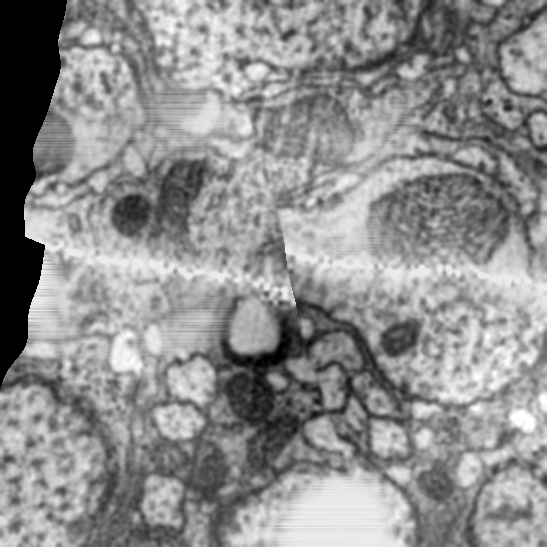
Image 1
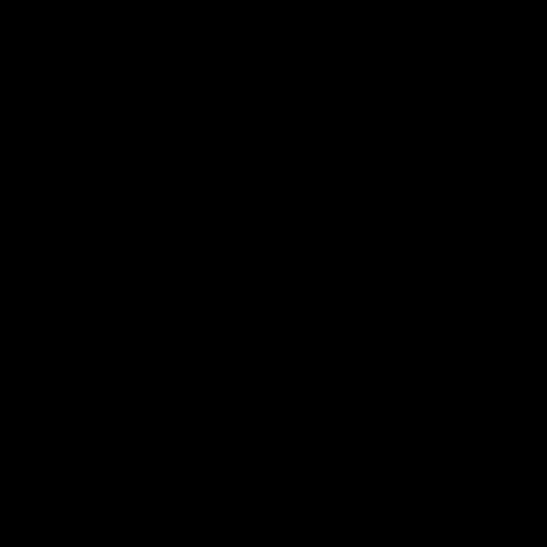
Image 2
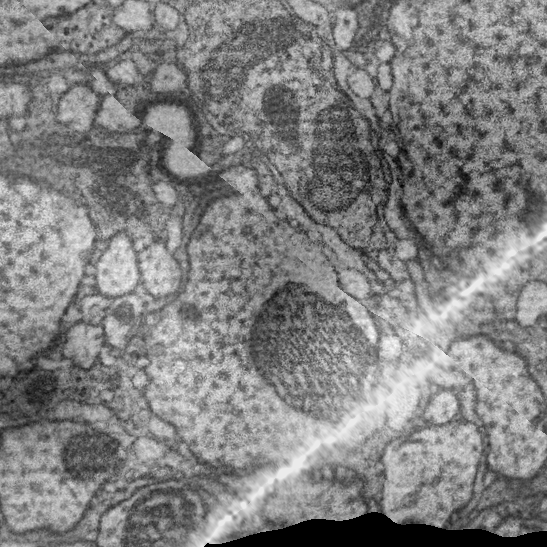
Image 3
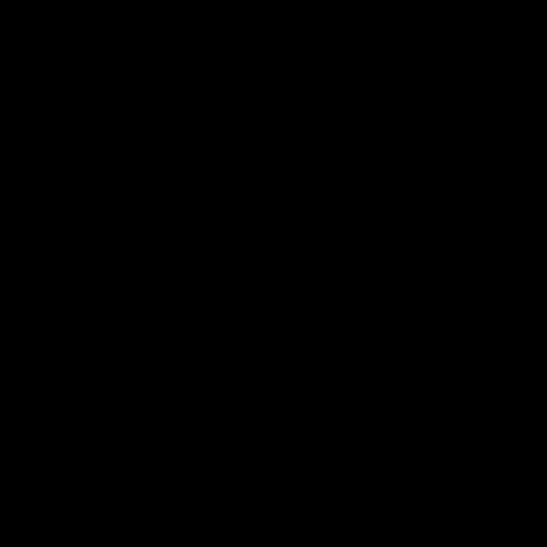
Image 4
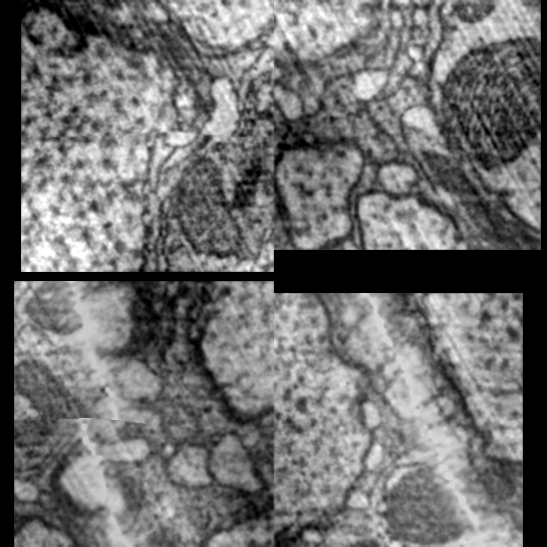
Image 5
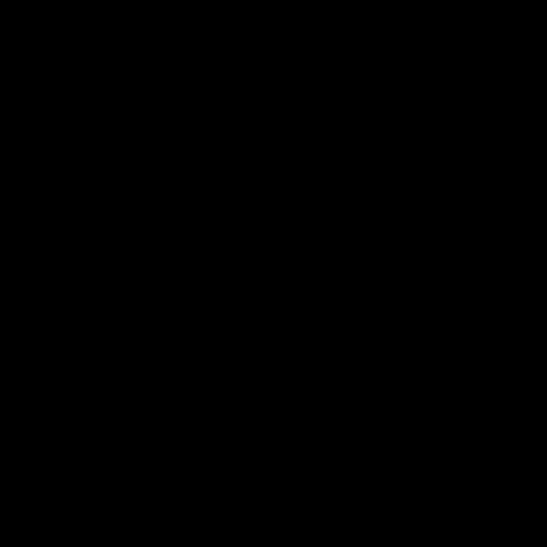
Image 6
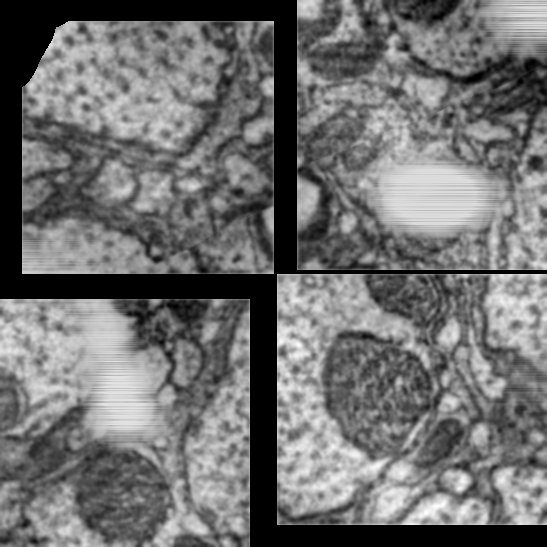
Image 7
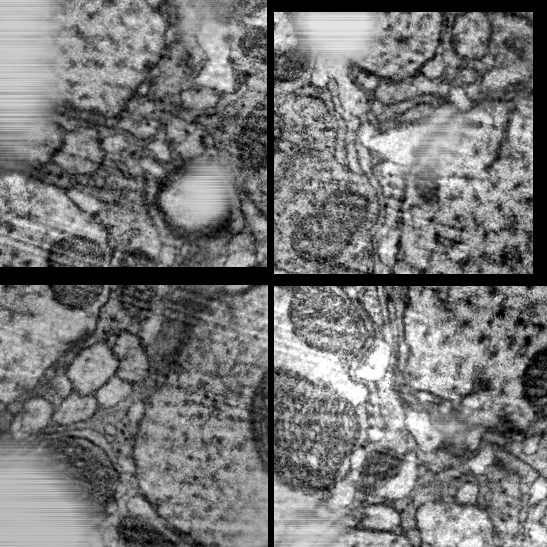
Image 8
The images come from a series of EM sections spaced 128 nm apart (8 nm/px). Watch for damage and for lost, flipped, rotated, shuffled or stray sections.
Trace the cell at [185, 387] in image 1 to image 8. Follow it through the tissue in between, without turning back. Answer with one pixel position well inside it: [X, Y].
[81, 153]

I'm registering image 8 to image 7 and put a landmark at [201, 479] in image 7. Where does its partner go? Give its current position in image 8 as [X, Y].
[148, 462]

